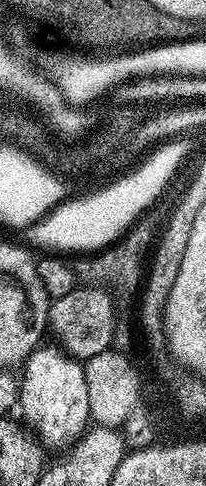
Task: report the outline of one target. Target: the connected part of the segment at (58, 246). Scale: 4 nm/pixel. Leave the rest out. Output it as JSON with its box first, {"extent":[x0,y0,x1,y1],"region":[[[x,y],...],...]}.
{"extent":[23,143,189,252],"region":[[[176,143],[170,148],[160,149],[159,153],[155,153],[150,164],[144,166],[143,171],[130,183],[131,189],[136,189],[140,193],[140,199],[136,202],[137,210],[134,203],[128,202],[129,187],[123,185],[114,188],[113,191],[93,197],[91,200],[72,202],[72,205],[57,210],[56,214],[52,215],[52,219],[38,220],[33,226],[27,227],[23,231],[25,238],[23,241],[33,251],[40,250],[36,252],[64,252],[60,250],[95,252],[102,250],[104,249],[104,224],[106,224],[106,238],[109,238],[112,243],[118,241],[124,235],[120,228],[126,222],[135,222],[138,211],[147,211],[154,204],[154,194],[163,195],[165,193],[162,189],[162,182],[172,180],[176,176],[176,169],[188,161],[189,159],[183,155],[183,145]]]}

